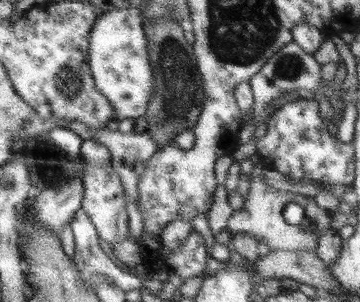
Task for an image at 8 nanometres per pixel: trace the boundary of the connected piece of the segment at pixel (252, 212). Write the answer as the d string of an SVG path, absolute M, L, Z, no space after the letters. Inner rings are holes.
M259 163L254 164L252 175L250 175L250 191L248 196L244 200L244 207L240 210L236 210L228 220L227 227L234 233L236 231L245 231L250 235L253 235L259 242L264 241L268 246L270 252L276 250L288 250L288 251L317 251L317 241L319 237L332 225L332 216L320 208L314 197L305 196L299 193L284 192L273 189L266 185L263 180L263 176L266 174L266 169ZM288 203L298 203L304 207L306 211L306 217L310 221L316 223L314 232L305 232L298 226L288 225L284 219L282 219L282 209L288 205Z

